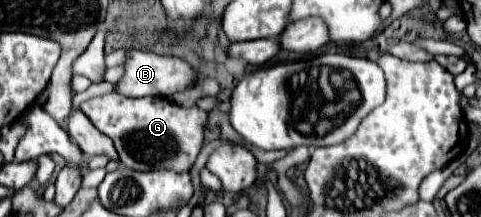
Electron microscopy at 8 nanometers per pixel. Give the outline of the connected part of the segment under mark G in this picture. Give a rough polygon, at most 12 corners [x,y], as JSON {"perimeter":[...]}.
{"perimeter":[[115,92],[81,104],[135,170],[187,172],[207,112]]}

